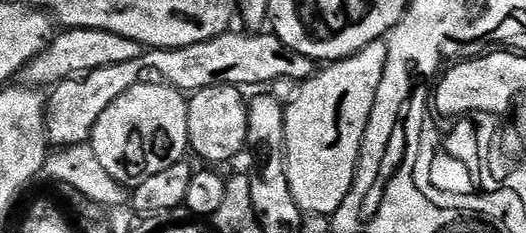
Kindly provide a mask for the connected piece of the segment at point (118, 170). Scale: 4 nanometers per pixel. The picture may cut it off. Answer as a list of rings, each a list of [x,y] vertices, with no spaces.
[[[145,80],[130,87],[99,116],[91,139],[95,156],[99,156],[103,168],[122,184],[159,172],[171,162],[182,161],[189,150],[188,107],[182,91],[160,81]]]

